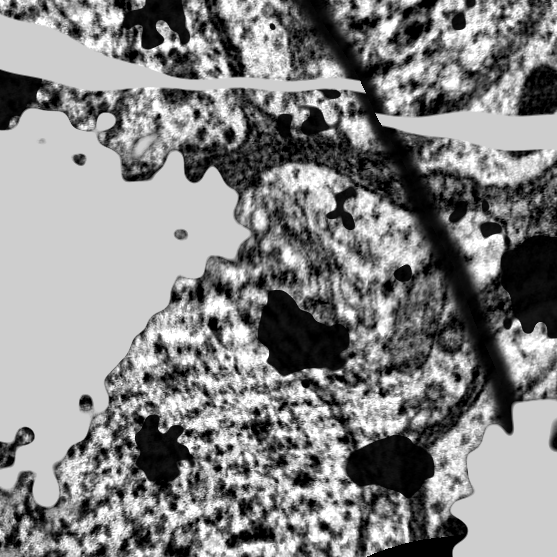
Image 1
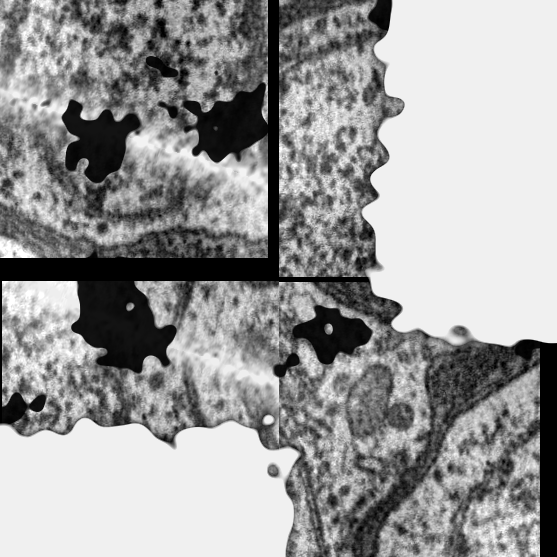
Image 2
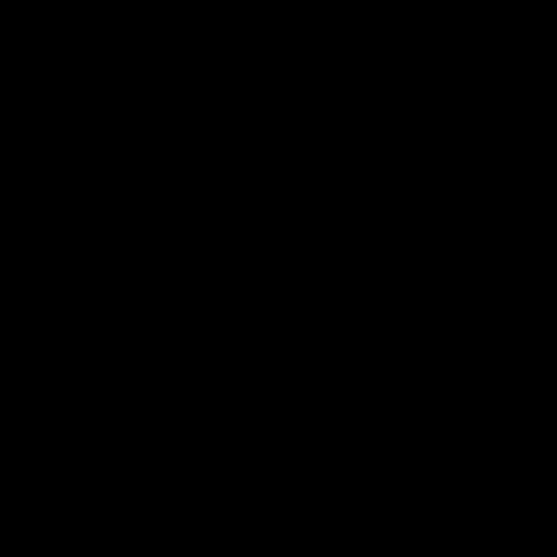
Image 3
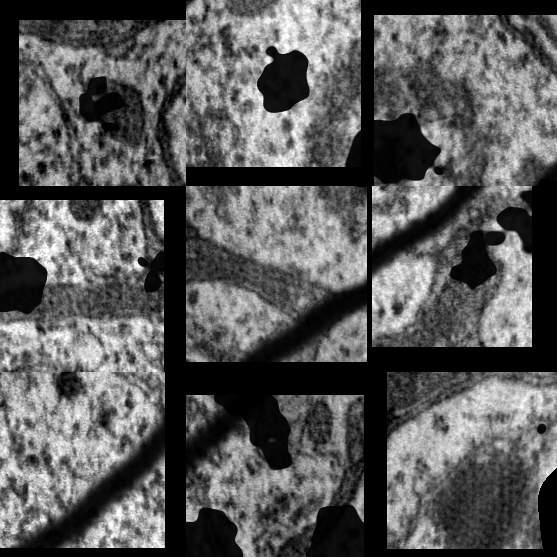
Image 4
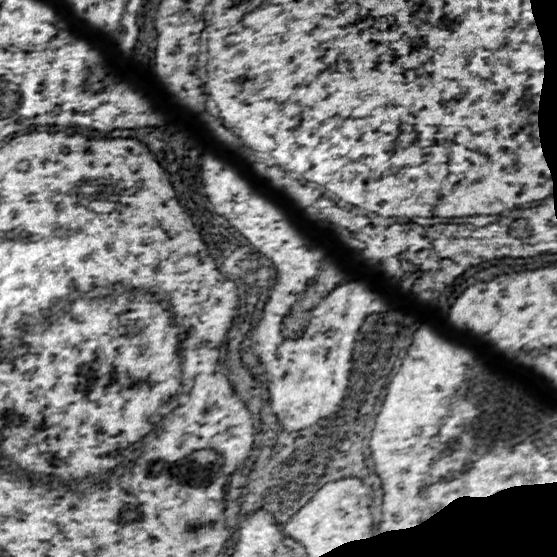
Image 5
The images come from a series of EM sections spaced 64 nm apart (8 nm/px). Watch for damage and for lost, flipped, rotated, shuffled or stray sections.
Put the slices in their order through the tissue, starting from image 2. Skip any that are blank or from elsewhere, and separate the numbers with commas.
2, 1, 5, 4

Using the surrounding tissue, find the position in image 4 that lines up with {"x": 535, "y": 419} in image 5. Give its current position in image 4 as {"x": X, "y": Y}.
{"x": 506, "y": 525}

